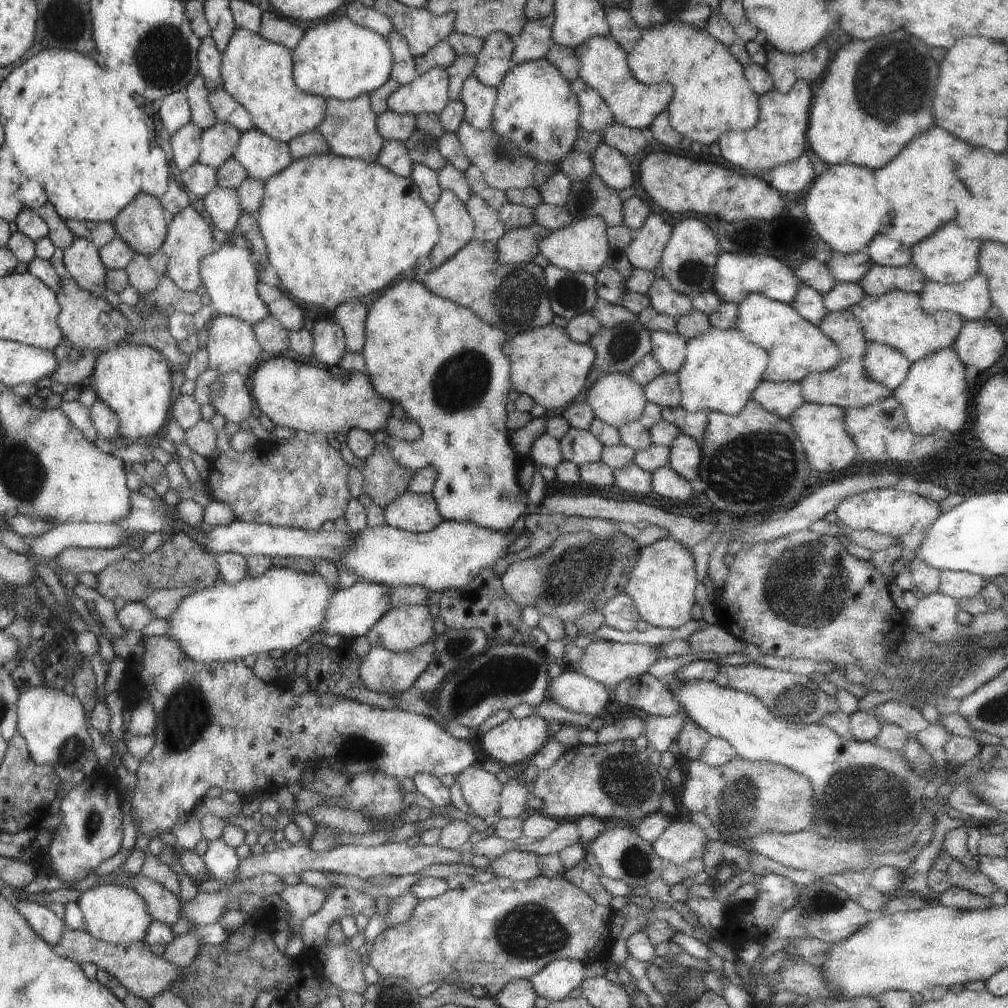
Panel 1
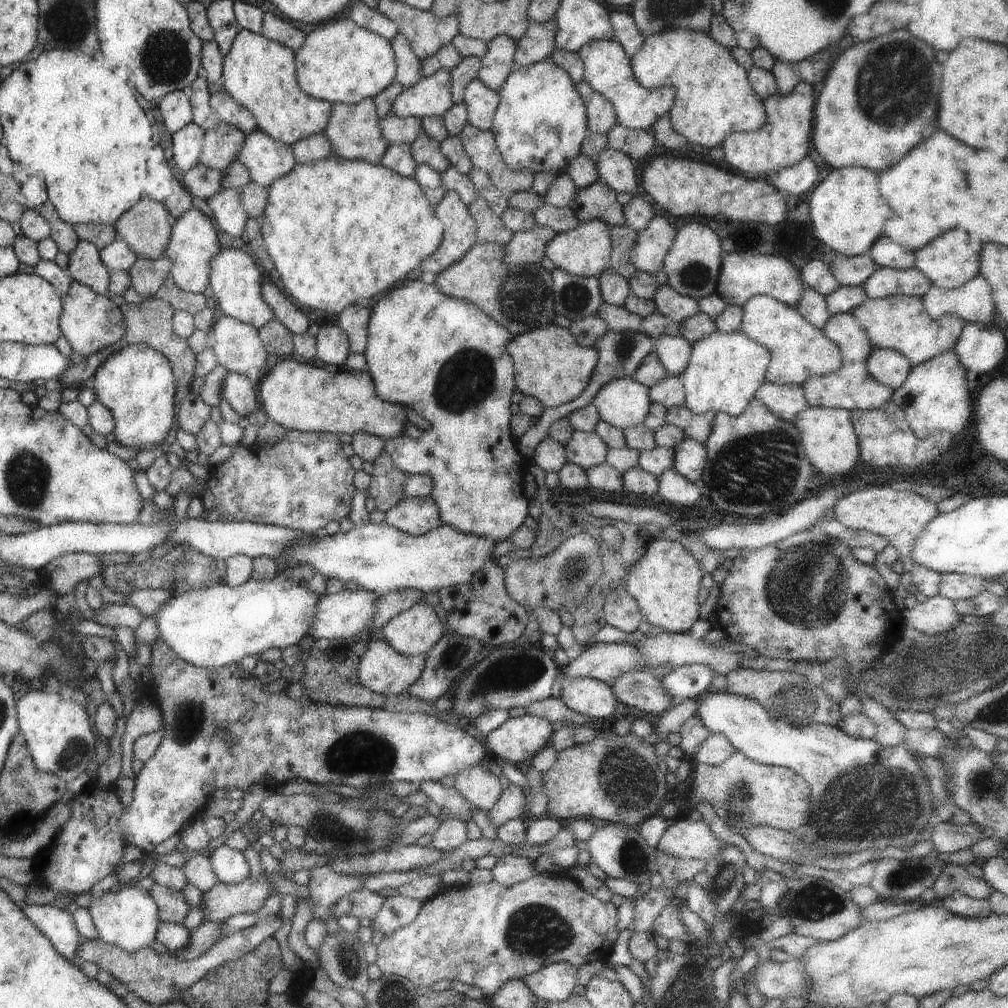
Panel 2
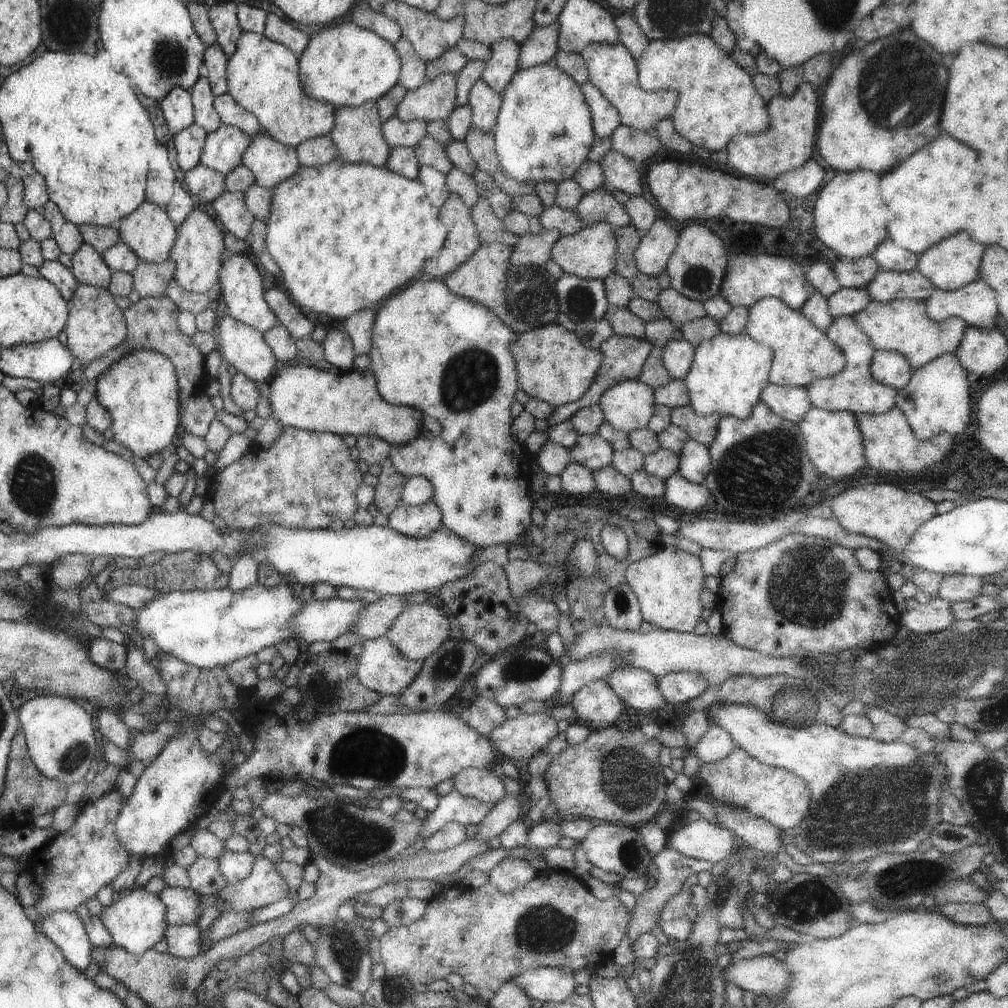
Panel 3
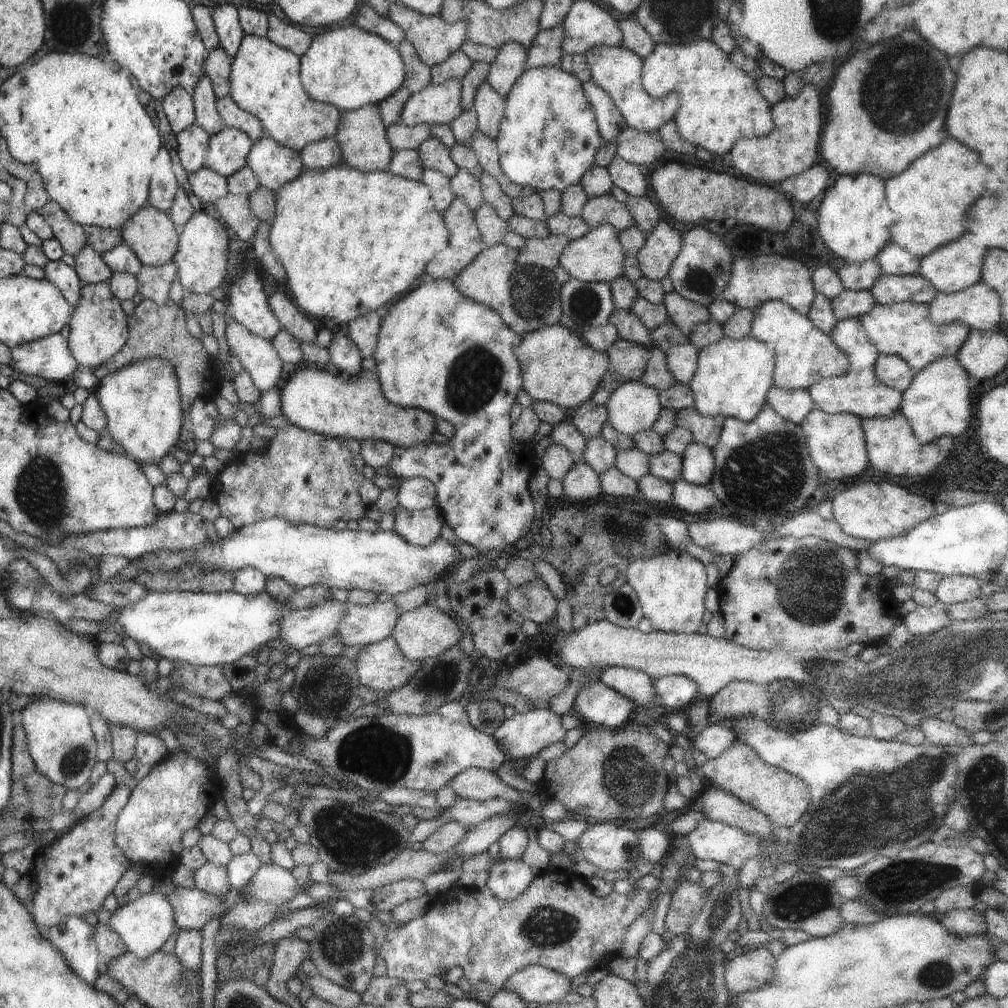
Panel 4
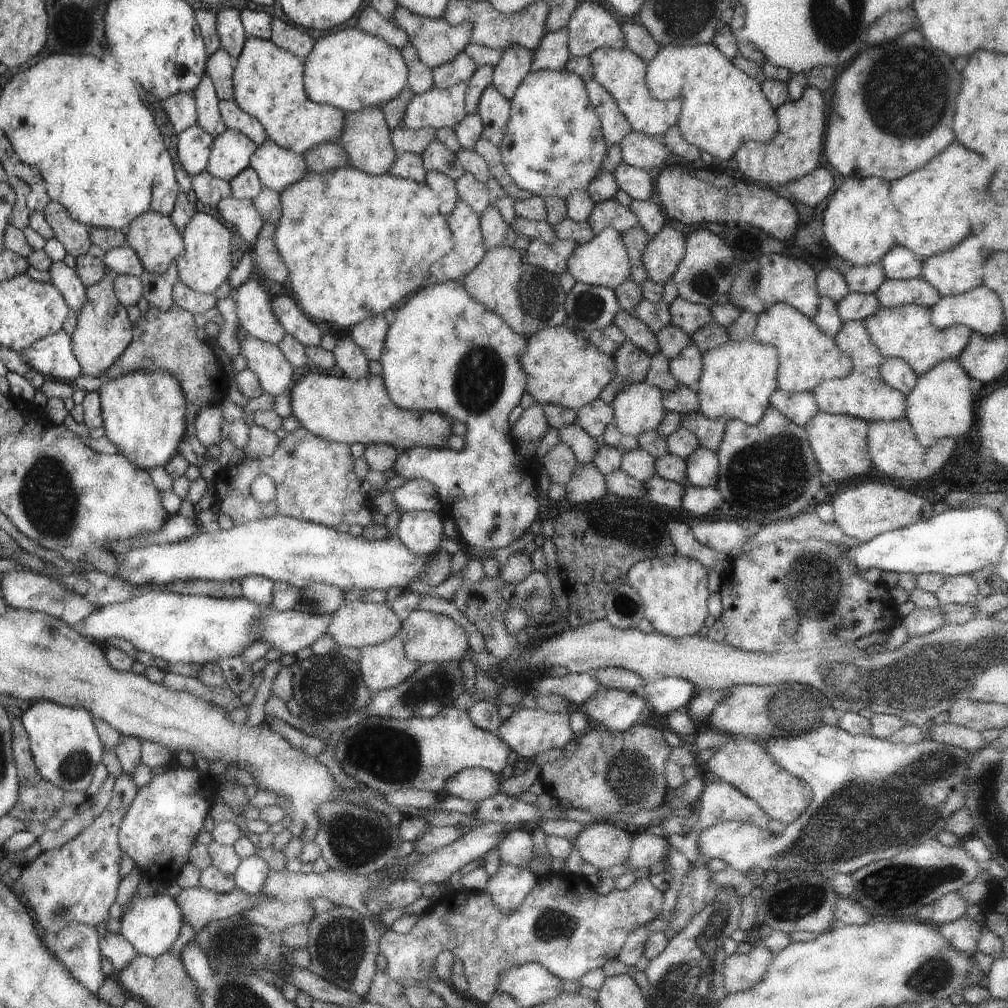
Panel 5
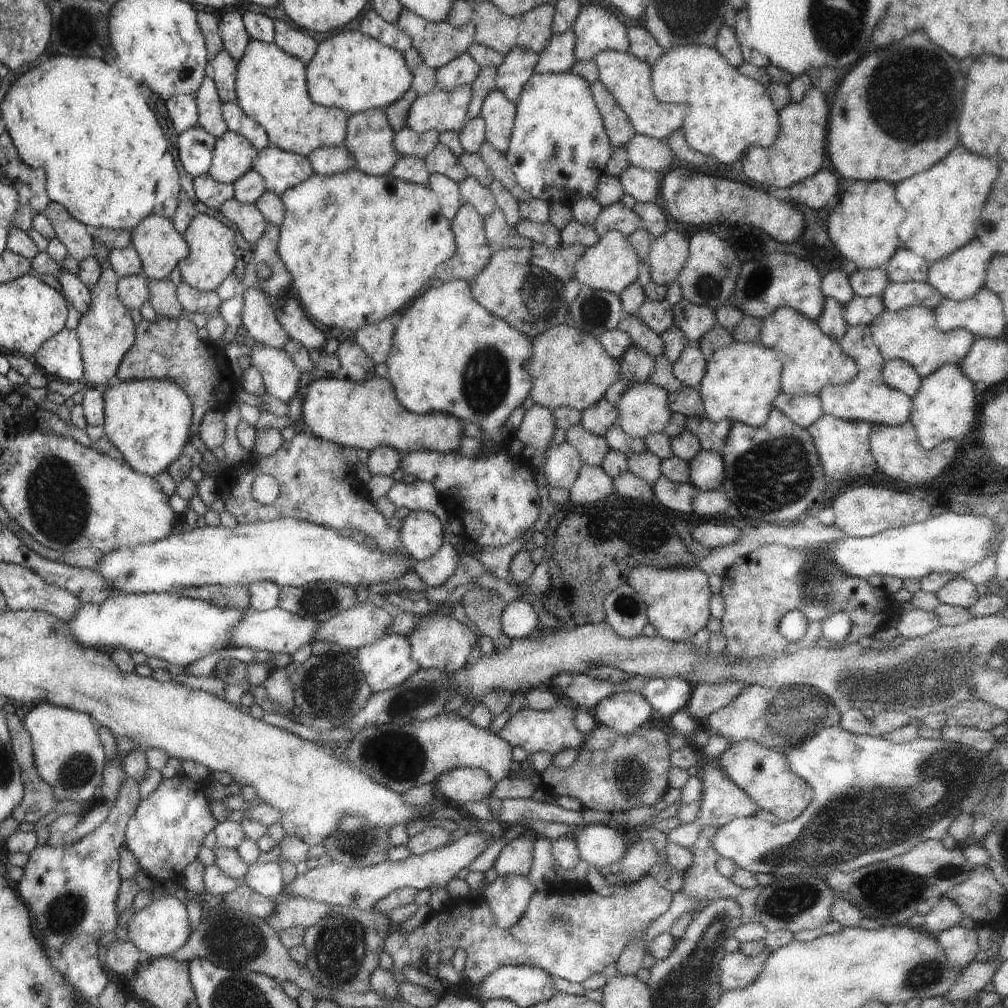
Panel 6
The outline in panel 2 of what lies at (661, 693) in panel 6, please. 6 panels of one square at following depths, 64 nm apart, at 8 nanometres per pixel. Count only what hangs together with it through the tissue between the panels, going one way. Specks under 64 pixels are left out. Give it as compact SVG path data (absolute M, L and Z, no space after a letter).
M692 664L690 666L679 666L670 674L660 677L663 684L663 692L672 698L680 700L695 699L710 689L714 672L710 666L704 664Z

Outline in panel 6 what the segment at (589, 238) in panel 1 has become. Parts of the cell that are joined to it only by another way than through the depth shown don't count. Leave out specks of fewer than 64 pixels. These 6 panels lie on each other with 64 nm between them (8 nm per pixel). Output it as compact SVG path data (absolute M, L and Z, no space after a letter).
M618 231L607 232L594 246L585 247L575 264L575 277L582 286L613 292L618 296L629 284L636 283L638 271L640 261L637 252L625 233Z

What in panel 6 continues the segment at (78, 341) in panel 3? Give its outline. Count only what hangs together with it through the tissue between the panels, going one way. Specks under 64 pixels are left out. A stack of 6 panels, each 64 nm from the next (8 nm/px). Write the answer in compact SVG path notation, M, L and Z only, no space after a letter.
M97 241L94 242L95 246L99 248L94 258L102 264L103 272L97 286L89 289L91 294L90 306L86 312L82 313L75 331L81 342L81 355L85 361L84 382L90 386L105 384L108 387L119 380L117 379L117 370L122 359L125 358L135 343L134 330L137 330L137 326L134 326L128 310L122 306L120 294L117 292L117 282L120 277L107 261L110 249Z

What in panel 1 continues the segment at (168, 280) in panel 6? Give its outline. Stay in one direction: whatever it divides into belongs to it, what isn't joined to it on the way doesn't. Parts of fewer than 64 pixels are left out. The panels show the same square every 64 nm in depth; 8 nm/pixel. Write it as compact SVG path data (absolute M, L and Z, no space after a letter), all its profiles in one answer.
M161 252L154 256L135 254L132 262L124 270L129 275L129 284L144 296L158 288L160 280L168 270L168 258Z

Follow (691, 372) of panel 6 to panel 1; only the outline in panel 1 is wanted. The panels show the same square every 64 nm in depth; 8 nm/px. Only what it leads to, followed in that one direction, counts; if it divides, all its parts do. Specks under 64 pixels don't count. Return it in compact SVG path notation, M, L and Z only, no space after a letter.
M652 332L652 351L650 354L666 373L676 373L685 361L686 340L677 332Z

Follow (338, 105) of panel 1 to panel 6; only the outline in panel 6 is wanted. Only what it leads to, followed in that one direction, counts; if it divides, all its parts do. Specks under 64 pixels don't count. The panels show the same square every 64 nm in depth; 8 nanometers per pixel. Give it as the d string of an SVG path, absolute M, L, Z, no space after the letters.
M368 109L361 113L349 115L348 135L344 146L356 161L356 168L367 175L386 176L400 158L400 153L393 143L396 132L390 126L387 114L383 109Z

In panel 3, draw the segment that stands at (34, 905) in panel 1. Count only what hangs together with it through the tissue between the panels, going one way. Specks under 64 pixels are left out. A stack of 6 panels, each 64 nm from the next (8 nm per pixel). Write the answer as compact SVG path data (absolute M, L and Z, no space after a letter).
M54 912L42 920L38 926L45 932L46 937L58 946L70 965L76 966L80 972L85 972L93 963L92 948L95 947L88 934L83 920L74 912Z

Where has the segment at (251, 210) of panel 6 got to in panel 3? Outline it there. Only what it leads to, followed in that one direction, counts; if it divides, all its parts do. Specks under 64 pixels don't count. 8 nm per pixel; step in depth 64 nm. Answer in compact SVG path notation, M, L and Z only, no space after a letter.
M224 192L212 202L212 208L222 228L232 233L237 239L246 241L247 236L253 230L256 218L246 208L243 192Z

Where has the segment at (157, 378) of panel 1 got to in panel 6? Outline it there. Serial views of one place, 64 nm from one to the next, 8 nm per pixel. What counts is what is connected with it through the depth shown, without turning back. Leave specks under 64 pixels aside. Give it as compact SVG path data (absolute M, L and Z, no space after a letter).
M170 379L118 380L106 387L104 397L104 430L112 442L114 451L122 456L130 466L148 476L156 476L168 469L182 454L184 444L190 436L192 404L182 387Z

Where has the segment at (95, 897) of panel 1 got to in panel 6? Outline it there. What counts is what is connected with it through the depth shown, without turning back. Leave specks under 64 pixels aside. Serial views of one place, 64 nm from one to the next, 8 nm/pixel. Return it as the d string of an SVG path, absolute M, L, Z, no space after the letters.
M174 895L152 900L145 908L136 911L130 917L126 928L128 928L128 940L132 941L140 952L146 952L152 959L170 957L188 940L189 922L185 901Z

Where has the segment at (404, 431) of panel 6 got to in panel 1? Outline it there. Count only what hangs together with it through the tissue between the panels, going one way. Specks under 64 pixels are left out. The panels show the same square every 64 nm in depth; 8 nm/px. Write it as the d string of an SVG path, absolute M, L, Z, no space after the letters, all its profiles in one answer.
M268 357L266 362L262 362L254 374L248 378L251 386L252 396L258 402L262 414L266 414L277 427L287 426L291 430L304 431L307 433L322 434L347 434L353 428L359 428L374 434L380 428L387 430L385 421L390 416L392 402L381 397L377 389L373 387L372 378L362 372L342 372L340 367L320 368L306 364L294 362L294 357L278 358Z

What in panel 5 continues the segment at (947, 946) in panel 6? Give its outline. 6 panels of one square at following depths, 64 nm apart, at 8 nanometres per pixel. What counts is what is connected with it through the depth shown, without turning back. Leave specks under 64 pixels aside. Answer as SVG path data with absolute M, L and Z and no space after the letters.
M962 915L953 921L941 924L939 931L942 936L960 952L966 953L971 957L976 953L978 940L980 940L982 924L968 915Z

